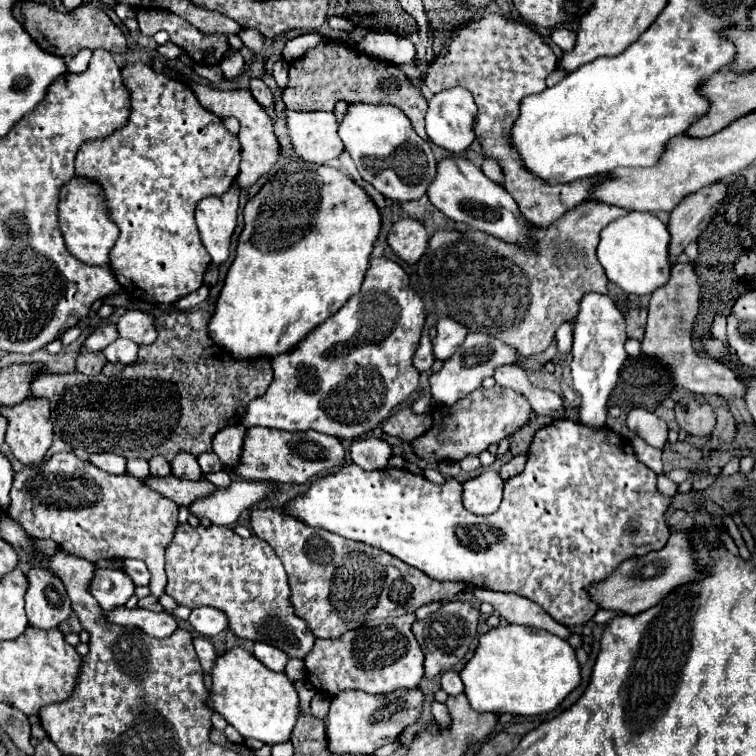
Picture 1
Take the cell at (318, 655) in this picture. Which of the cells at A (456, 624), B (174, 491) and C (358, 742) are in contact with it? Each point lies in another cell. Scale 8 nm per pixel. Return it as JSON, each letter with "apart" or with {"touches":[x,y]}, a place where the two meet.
{"A":{"touches":[420,646]},"B":"apart","C":{"touches":[374,693]}}

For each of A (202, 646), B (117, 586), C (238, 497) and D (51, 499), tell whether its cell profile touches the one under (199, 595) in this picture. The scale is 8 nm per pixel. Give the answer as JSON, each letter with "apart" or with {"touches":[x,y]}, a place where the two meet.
{"A":"apart","B":"apart","C":{"touches":[222,525]},"D":{"touches":[164,557]}}

